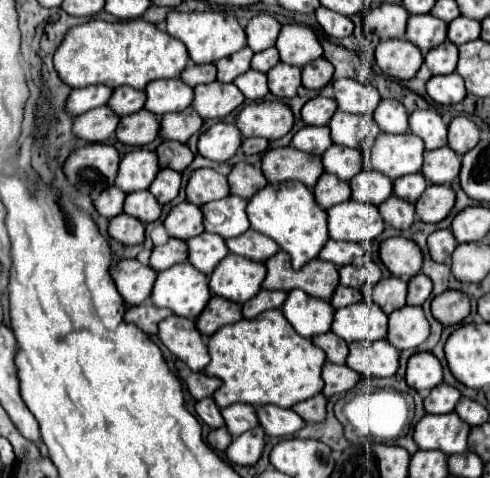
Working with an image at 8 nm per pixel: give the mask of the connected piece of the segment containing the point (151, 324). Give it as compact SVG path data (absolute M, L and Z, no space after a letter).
M145 301L137 307L129 307L125 311L125 321L127 323L135 323L139 329L143 329L147 335L155 335L157 333L157 325L159 321L163 321L165 317L169 317L171 311L167 309L159 309L153 303Z

